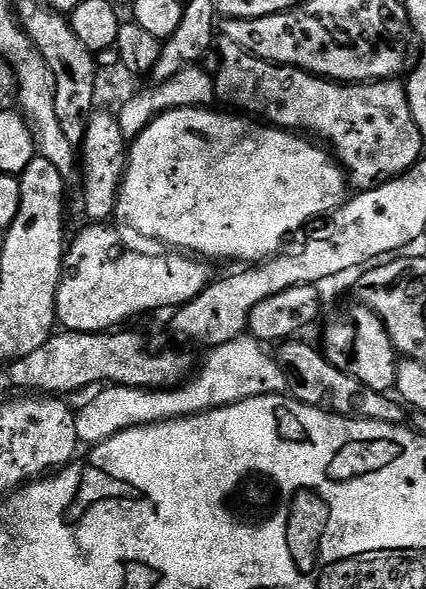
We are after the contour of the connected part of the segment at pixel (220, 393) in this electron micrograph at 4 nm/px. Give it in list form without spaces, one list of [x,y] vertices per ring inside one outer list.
[[[247,333],[234,337],[234,341],[226,341],[226,345],[218,345],[207,352],[208,360],[204,368],[197,370],[183,387],[173,387],[170,391],[147,391],[137,387],[118,387],[104,385],[95,392],[96,396],[76,411],[76,424],[81,444],[95,445],[102,443],[130,429],[131,427],[148,427],[151,423],[165,423],[168,419],[185,419],[187,415],[201,415],[204,411],[213,411],[219,407],[229,407],[254,397],[267,395],[288,395],[290,384],[288,374],[280,368],[279,358],[272,355],[265,344],[260,343],[253,335]]]

